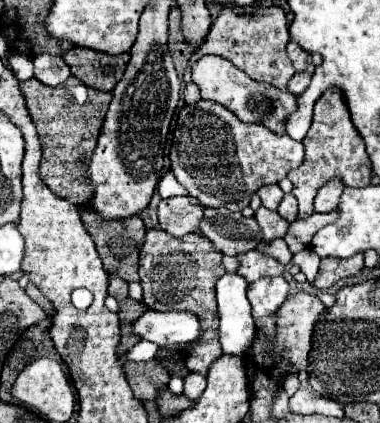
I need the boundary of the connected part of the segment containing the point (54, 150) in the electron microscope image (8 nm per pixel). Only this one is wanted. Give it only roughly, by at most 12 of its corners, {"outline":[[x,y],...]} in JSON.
{"outline":[[20,84],[44,150],[40,178],[90,202],[86,158],[112,94]]}

